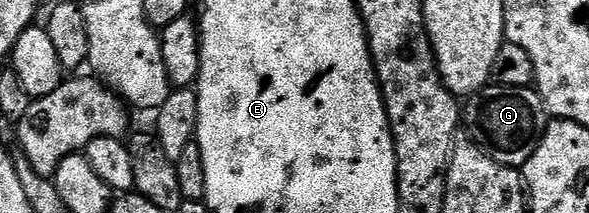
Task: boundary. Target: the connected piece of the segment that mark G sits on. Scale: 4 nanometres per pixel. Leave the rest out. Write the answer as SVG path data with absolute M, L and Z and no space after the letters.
M490 84L484 86L479 93L470 94L463 106L463 130L469 133L466 134L468 141L479 147L487 156L491 156L491 160L504 166L524 168L527 160L531 160L537 145L541 143L546 125L547 115L543 100L537 94L536 89L527 86L511 88L510 86Z

